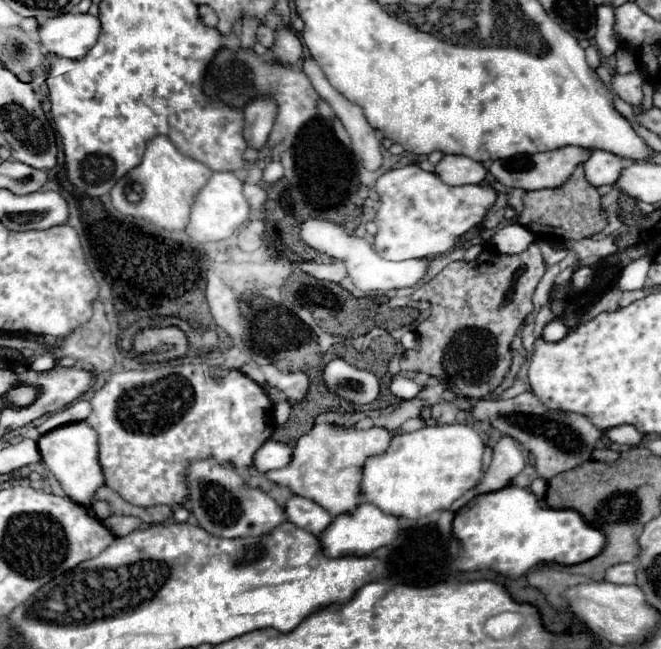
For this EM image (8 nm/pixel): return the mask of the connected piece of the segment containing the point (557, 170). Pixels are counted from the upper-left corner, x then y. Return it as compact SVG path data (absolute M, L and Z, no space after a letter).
M561 147L555 151L547 151L547 153L499 159L499 161L493 161L489 171L495 175L497 181L501 181L507 187L519 187L525 191L553 189L553 187L565 185L569 181L569 175L573 175L573 171L577 169L577 165L585 163L585 159L589 159L591 153L593 153L593 149L585 149L585 147Z

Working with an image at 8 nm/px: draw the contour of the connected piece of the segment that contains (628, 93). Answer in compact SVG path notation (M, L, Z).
M637 73L629 75L615 75L613 77L615 93L633 107L643 105L643 79Z

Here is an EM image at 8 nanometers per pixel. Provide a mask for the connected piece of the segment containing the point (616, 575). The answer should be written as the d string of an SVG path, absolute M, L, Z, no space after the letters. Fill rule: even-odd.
M635 563L613 565L607 569L605 579L611 583L619 583L619 585L633 585L637 581L637 565Z

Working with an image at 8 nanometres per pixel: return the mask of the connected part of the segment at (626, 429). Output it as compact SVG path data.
M619 425L607 431L609 441L619 443L619 445L627 445L627 447L637 447L643 441L643 433L639 433L633 425Z

